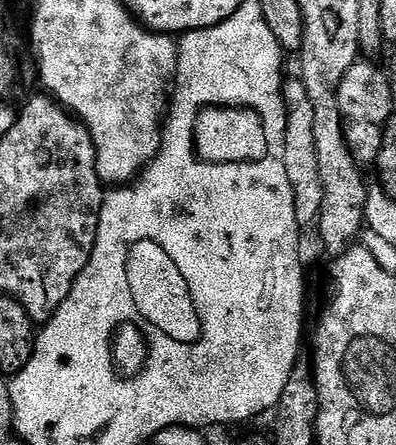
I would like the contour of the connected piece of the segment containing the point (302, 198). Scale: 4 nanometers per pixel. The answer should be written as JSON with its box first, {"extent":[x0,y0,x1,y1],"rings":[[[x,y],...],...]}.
{"extent":[282,79,323,226],"rings":[[[287,79],[282,86],[282,99],[286,101],[286,137],[284,138],[284,170],[292,182],[296,222],[299,226],[313,225],[320,214],[323,190],[320,186],[320,166],[316,166],[314,138],[314,107],[304,90],[301,79]]]}

